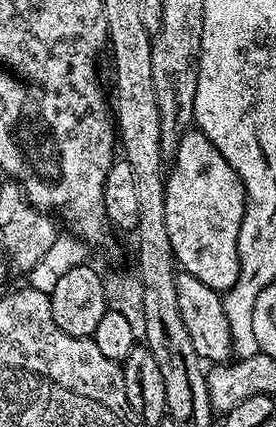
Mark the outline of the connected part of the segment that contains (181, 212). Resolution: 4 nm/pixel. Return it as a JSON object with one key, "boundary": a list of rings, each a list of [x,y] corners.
{"boundary":[[[191,129],[174,150],[172,162],[166,175],[166,196],[164,197],[164,221],[168,221],[168,241],[172,241],[172,249],[177,266],[183,271],[192,273],[204,285],[208,285],[219,293],[224,293],[232,285],[236,285],[236,277],[240,273],[240,257],[238,256],[238,238],[240,225],[246,216],[246,190],[242,178],[224,161],[220,149],[212,145],[212,141],[200,130]]]}

